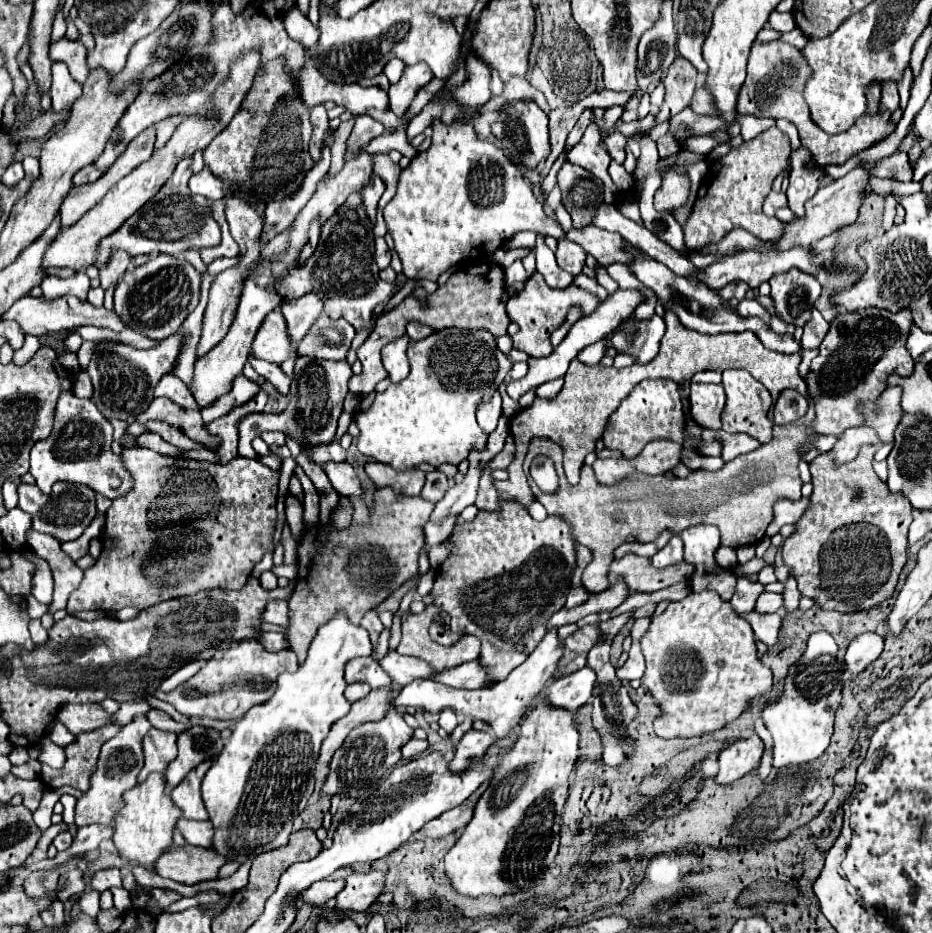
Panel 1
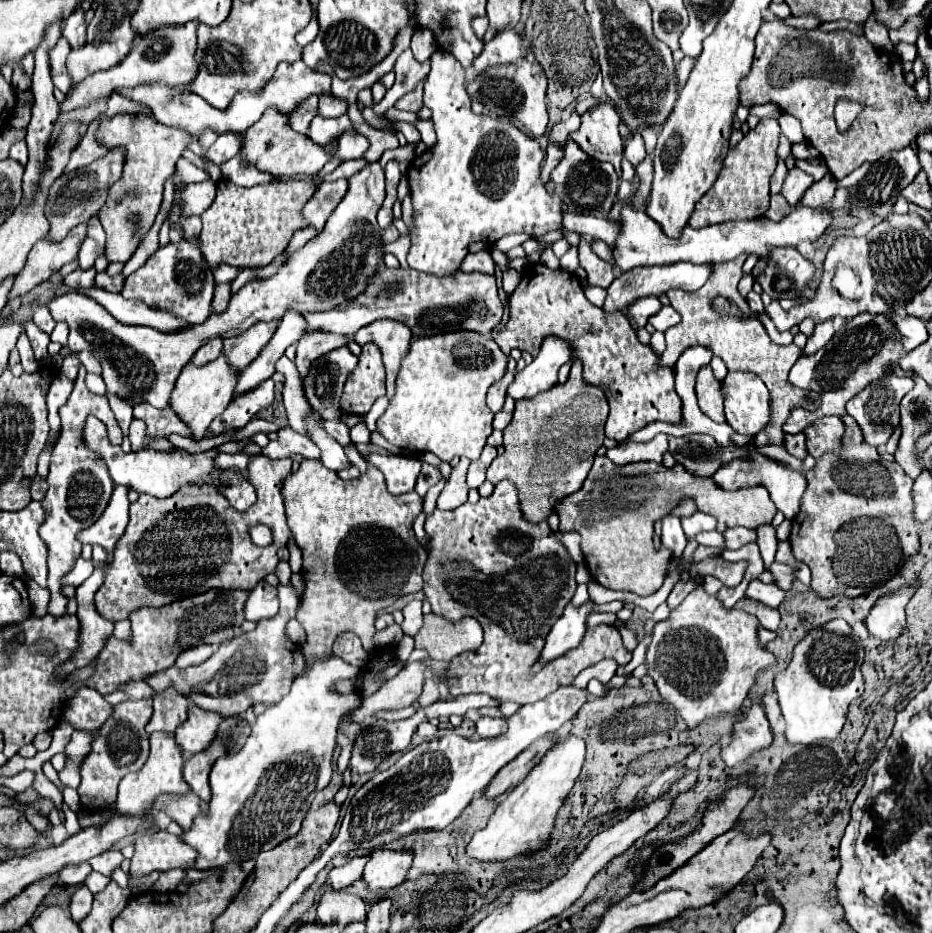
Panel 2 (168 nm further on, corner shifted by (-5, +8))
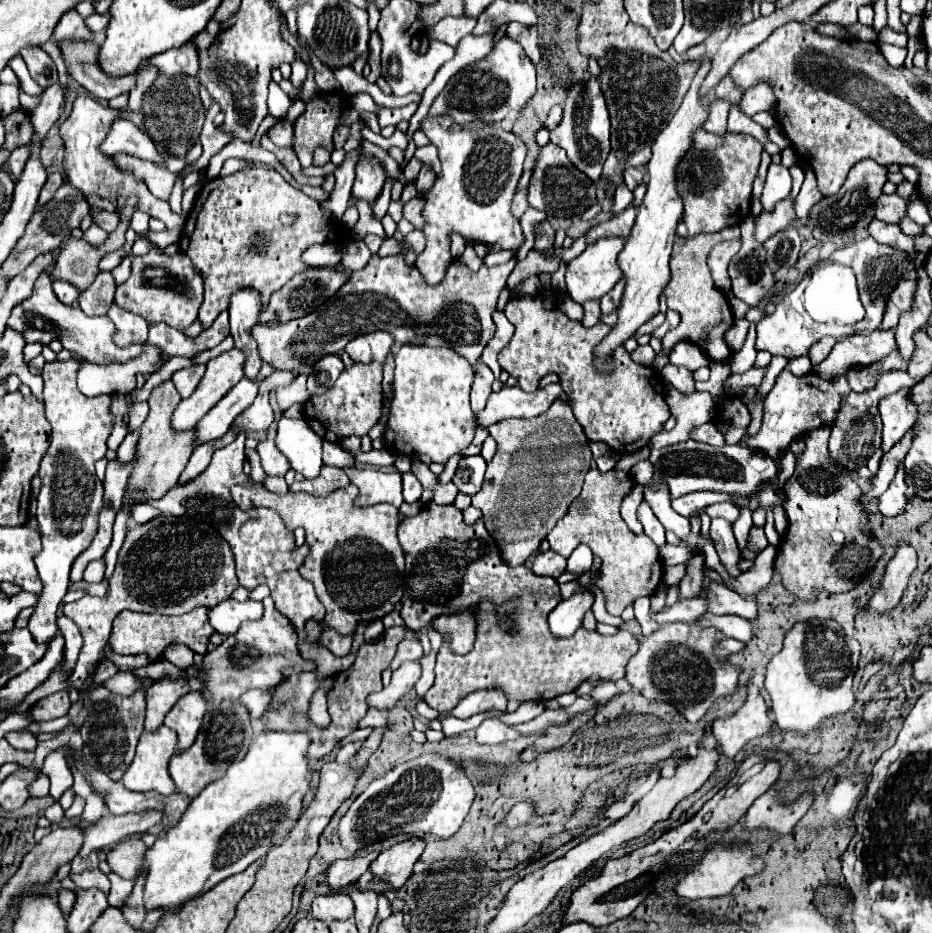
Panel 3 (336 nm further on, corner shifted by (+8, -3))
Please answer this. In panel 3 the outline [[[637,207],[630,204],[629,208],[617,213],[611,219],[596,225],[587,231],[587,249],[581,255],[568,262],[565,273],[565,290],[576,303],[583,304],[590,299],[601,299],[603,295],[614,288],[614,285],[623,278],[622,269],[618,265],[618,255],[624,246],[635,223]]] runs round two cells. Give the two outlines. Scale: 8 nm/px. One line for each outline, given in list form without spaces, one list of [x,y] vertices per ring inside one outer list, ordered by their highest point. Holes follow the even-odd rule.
[[[630,204],[629,208],[617,213],[611,219],[596,225],[587,231],[587,244],[595,243],[596,240],[606,236],[624,236],[628,238],[635,223],[637,207]]]
[[[606,236],[596,240],[595,243],[587,244],[587,249],[581,255],[568,262],[568,270],[565,273],[566,294],[576,303],[583,304],[590,299],[599,300],[609,293],[623,278],[622,269],[618,265],[618,255],[626,243],[627,238],[624,236]]]

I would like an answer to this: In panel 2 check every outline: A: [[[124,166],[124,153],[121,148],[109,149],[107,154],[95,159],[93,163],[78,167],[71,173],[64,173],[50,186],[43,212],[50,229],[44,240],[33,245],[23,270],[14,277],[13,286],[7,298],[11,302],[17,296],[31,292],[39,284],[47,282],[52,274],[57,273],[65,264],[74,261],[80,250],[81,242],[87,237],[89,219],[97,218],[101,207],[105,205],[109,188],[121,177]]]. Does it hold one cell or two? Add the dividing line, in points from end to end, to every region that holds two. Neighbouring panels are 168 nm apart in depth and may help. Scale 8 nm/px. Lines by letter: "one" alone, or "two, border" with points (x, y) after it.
A: two, border (86, 223), (81, 222), (75, 225), (58, 242), (45, 239)

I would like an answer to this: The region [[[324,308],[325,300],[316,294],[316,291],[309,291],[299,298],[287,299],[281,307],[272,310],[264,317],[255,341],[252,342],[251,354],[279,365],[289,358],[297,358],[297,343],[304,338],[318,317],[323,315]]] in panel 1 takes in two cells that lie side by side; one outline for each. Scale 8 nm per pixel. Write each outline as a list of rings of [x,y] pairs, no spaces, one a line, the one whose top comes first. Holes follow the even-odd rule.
[[[309,291],[299,298],[287,299],[282,303],[281,312],[294,345],[304,338],[318,317],[323,315],[324,308],[325,300],[316,291]]]
[[[281,307],[264,317],[252,342],[251,354],[262,360],[281,365],[284,360],[297,358],[297,347],[289,338],[288,324]]]

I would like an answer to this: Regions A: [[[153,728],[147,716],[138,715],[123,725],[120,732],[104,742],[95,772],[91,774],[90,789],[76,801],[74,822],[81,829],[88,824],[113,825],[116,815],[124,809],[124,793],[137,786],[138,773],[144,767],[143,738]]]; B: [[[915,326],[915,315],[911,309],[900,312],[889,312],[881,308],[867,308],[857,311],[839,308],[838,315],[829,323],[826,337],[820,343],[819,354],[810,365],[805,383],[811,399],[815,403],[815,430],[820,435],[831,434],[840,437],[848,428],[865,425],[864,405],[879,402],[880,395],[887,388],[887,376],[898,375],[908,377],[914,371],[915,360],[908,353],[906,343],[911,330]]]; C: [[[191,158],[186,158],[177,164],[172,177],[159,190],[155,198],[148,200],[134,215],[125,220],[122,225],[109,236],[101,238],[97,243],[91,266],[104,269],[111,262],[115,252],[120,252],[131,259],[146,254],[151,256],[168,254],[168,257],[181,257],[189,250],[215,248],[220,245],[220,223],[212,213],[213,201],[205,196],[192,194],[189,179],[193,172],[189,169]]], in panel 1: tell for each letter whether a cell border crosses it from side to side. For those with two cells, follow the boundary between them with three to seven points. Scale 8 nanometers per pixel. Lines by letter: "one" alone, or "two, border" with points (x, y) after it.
A: one
B: one
C: one

